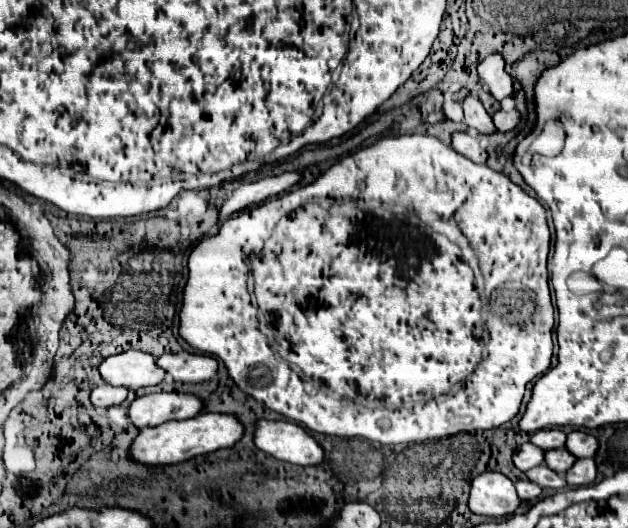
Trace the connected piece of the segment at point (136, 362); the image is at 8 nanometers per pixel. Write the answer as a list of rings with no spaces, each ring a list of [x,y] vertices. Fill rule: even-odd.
[[[134,349],[106,357],[98,371],[106,383],[122,385],[128,389],[158,385],[166,375],[164,369],[156,365],[156,357]]]

